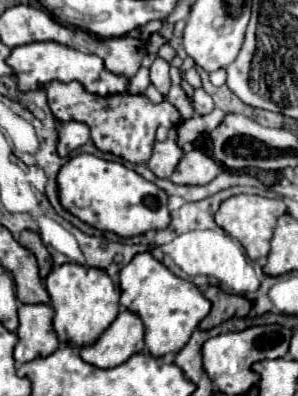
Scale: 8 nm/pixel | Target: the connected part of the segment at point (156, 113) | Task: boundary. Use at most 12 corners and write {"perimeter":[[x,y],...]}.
{"perimeter":[[80,82],[44,86],[56,120],[80,120],[98,150],[132,164],[152,156],[170,102],[98,96]]}

